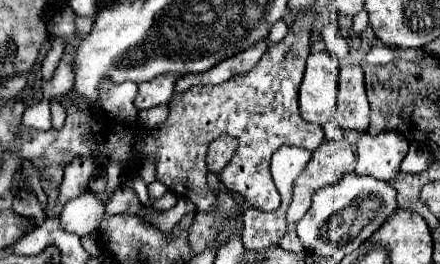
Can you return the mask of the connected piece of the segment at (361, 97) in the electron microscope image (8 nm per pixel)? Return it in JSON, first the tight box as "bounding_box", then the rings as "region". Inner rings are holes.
{"bounding_box":[333,65,369,133],"region":[[[359,65],[339,69],[339,95],[333,119],[351,131],[365,133],[369,127],[369,101],[363,85],[363,69]]]}

